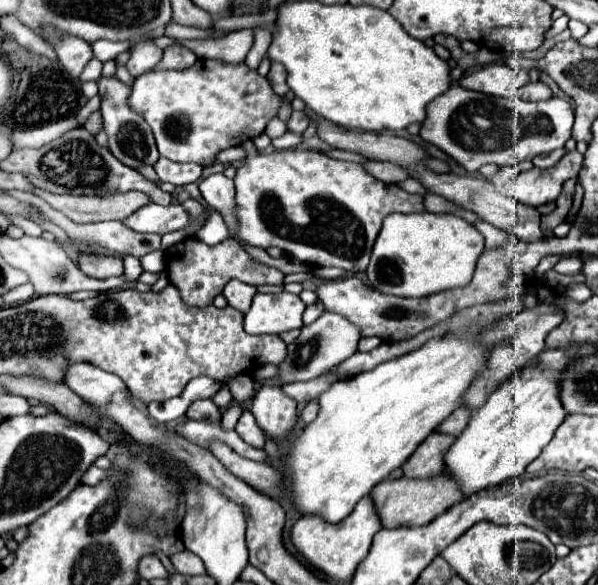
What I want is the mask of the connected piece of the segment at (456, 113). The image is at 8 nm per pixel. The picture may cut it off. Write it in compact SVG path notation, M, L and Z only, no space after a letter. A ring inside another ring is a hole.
M451 85L441 97L427 105L427 119L423 123L423 141L439 147L467 173L493 163L497 167L531 161L541 153L565 147L571 139L573 107L565 99L551 97L547 101L523 101L491 97ZM487 157L499 157L487 161Z

